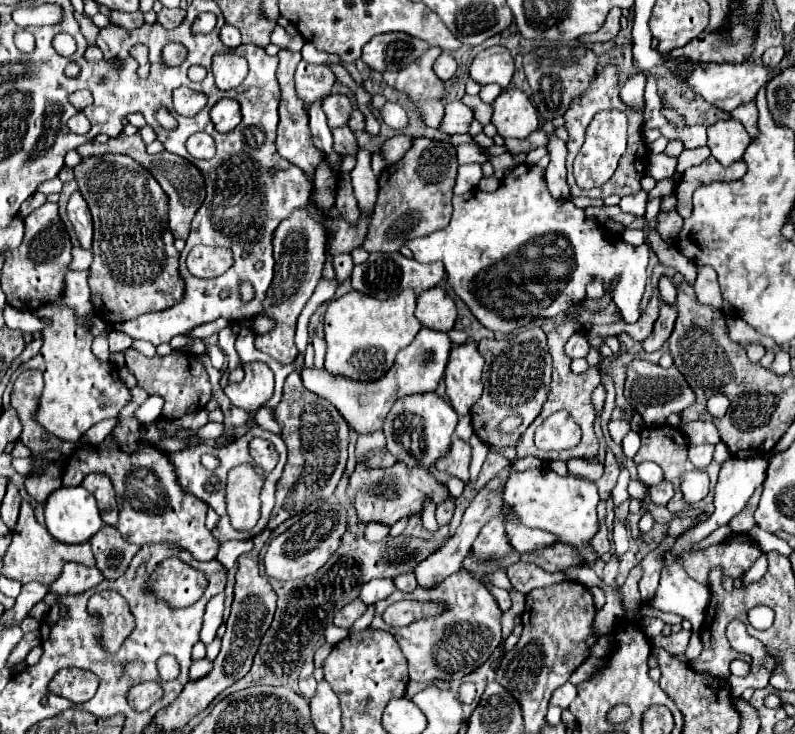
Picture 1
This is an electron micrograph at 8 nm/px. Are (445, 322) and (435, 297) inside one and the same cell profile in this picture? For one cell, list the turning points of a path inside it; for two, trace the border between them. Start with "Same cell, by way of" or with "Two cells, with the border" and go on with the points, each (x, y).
Same cell, by way of (442, 310)

